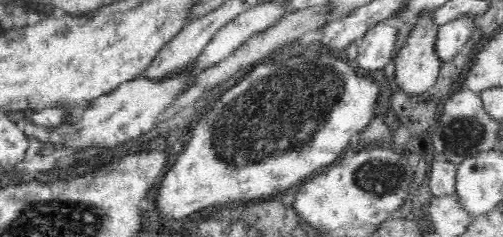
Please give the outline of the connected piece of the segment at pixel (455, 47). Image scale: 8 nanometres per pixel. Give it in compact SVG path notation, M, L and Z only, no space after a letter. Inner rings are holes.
M459 16L447 24L440 25L438 28L436 53L442 62L450 61L456 54L461 52L475 31L473 18L475 16Z

